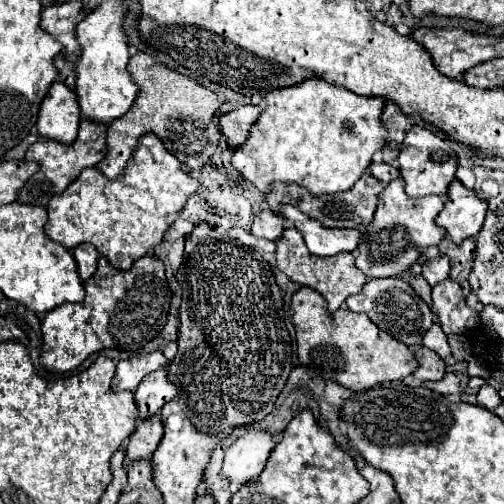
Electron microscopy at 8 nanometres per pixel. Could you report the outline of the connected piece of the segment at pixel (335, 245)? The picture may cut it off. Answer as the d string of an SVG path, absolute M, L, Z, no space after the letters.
M281 204L279 212L285 220L289 220L301 232L309 252L315 256L333 256L333 254L351 252L357 248L357 242L361 236L357 230L325 228L325 226L317 224L315 220L309 220L307 216L301 214L299 208L289 206L289 204Z

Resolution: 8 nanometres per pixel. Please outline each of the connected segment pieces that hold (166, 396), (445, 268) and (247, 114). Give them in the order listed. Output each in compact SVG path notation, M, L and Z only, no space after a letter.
M163 368L163 372L151 372L149 376L145 376L145 380L137 386L135 390L135 402L139 408L139 418L147 420L155 414L161 412L161 408L173 400L173 396L177 394L175 386L167 382L167 370Z
M441 256L441 258L437 258L437 260L427 260L427 262L423 262L423 278L425 278L431 286L435 286L437 282L447 280L447 278L449 278L449 270L451 270L451 266L449 266L449 258L447 258L447 256Z
M241 106L219 118L219 128L227 136L229 146L237 148L247 140L249 130L257 122L259 114L261 114L261 106Z

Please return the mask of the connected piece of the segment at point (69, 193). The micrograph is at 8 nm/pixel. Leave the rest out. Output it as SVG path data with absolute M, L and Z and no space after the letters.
M147 134L137 144L117 180L111 182L97 168L87 168L63 194L53 196L47 206L49 220L45 224L45 234L67 250L89 242L111 266L129 270L137 258L151 252L151 248L163 240L169 220L185 206L187 196L197 188L199 182L181 168L181 162L163 142Z

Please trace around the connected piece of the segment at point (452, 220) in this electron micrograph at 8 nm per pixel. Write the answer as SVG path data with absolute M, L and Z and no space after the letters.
M453 180L447 202L435 222L447 230L455 244L461 244L465 238L473 238L481 232L485 212L487 202L481 200L475 190L469 190L459 180Z

